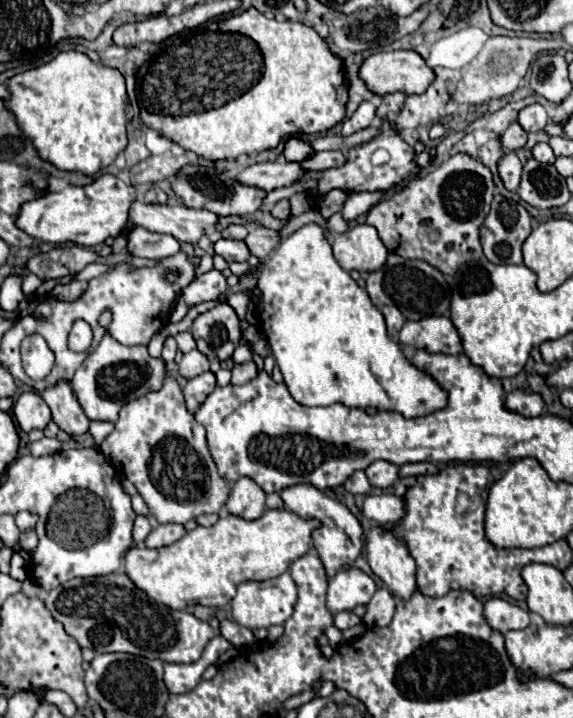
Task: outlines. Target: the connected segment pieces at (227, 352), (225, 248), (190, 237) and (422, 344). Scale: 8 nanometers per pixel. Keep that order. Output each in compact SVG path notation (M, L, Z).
M224 302L200 314L192 324L192 334L202 354L208 358L228 360L242 338L240 318L234 308Z
M220 238L218 242L214 242L214 250L216 254L224 256L226 262L244 262L250 256L248 246L242 240L228 240L228 238Z
M136 200L136 202L132 202L132 210L128 212L128 230L132 230L134 226L144 226L146 230L152 230L158 234L172 234L180 242L192 242L192 244L196 244L200 240L200 236L206 232L206 228L216 222L218 222L216 214L212 214L208 210L192 210L192 208L188 208L184 204L176 204L176 202L144 204L144 202Z
M428 316L418 322L406 322L400 330L400 344L414 350L428 350L430 354L462 352L458 332L446 316Z

